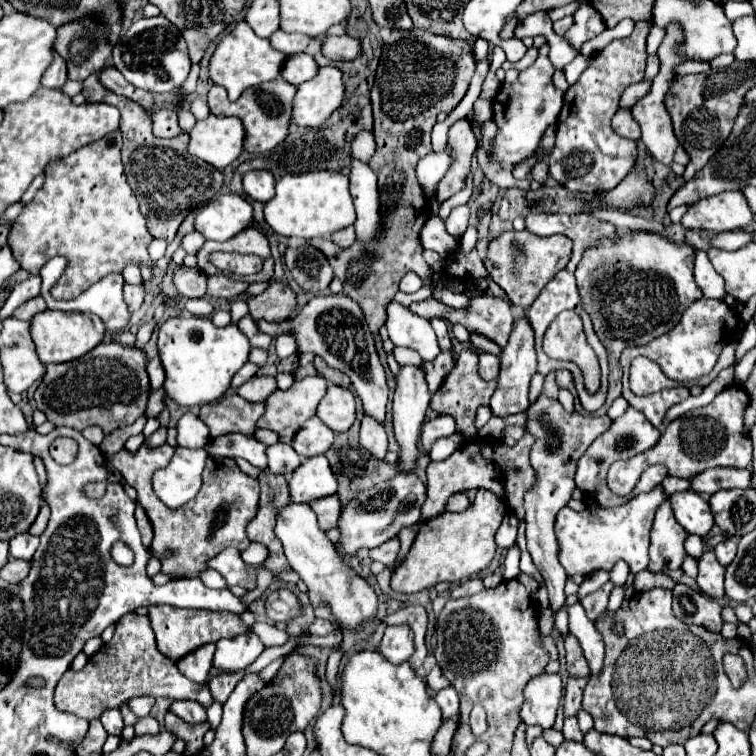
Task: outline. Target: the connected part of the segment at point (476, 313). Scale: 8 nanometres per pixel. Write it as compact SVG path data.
M489 292L471 294L467 308L459 308L459 310L457 310L457 308L449 308L449 306L445 306L445 304L439 304L439 302L433 300L433 298L427 298L427 300L423 300L423 302L411 304L409 310L415 312L415 314L419 314L419 316L423 316L423 318L427 318L427 320L431 320L431 318L435 318L435 316L447 318L451 324L461 324L469 334L481 334L481 336L493 340L499 348L503 348L503 346L507 344L507 338L509 338L511 326L513 326L511 304L509 304L507 300L503 300L503 298L497 298L497 296L489 294Z

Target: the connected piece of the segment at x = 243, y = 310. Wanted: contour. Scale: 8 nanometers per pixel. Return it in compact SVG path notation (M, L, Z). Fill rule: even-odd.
M235 300L235 302L231 302L229 312L231 312L231 324L237 324L243 316L247 315L247 302L245 302L245 300Z

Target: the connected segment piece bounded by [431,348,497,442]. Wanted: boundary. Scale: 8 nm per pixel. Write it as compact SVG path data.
M465 348L455 364L455 368L451 370L451 374L445 378L445 384L441 386L441 390L437 390L431 398L431 408L441 412L441 414L451 414L457 420L457 430L463 434L465 442L475 442L477 438L477 430L473 428L473 420L475 420L475 412L479 406L489 406L489 400L493 396L497 388L497 382L485 382L479 378L477 374L477 350L473 348Z

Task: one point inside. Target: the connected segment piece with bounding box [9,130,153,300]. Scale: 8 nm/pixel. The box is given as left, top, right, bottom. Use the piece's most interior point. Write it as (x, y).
(86, 212)

